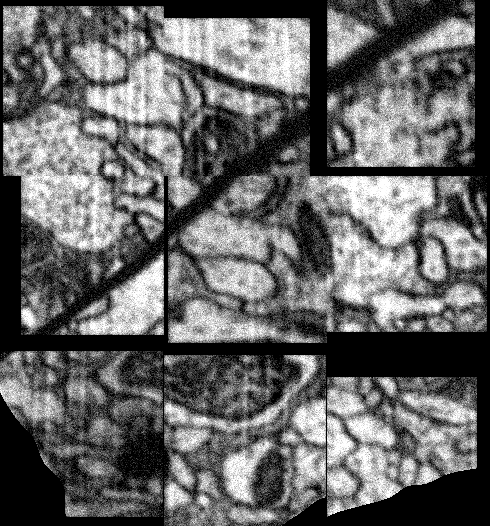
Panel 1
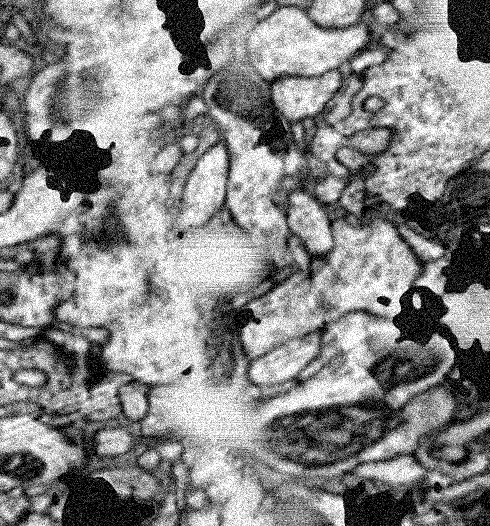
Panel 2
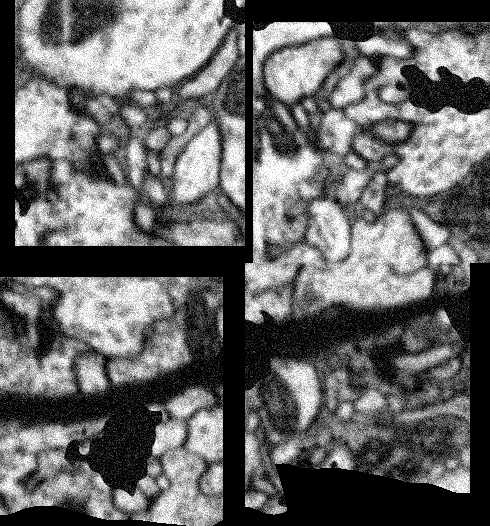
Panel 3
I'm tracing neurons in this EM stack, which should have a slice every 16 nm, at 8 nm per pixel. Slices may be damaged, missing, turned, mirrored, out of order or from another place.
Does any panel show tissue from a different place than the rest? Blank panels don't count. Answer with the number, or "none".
none

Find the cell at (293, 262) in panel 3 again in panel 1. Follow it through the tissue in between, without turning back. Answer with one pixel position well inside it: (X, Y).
(210, 228)

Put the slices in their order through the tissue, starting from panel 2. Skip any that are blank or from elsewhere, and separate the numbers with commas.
2, 3, 1

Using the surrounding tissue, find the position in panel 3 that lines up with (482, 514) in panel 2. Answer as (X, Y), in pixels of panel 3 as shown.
(442, 439)

